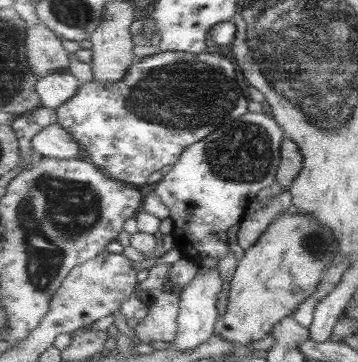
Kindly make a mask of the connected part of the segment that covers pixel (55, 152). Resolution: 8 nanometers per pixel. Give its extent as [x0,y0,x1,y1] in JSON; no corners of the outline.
[31,123,83,159]

